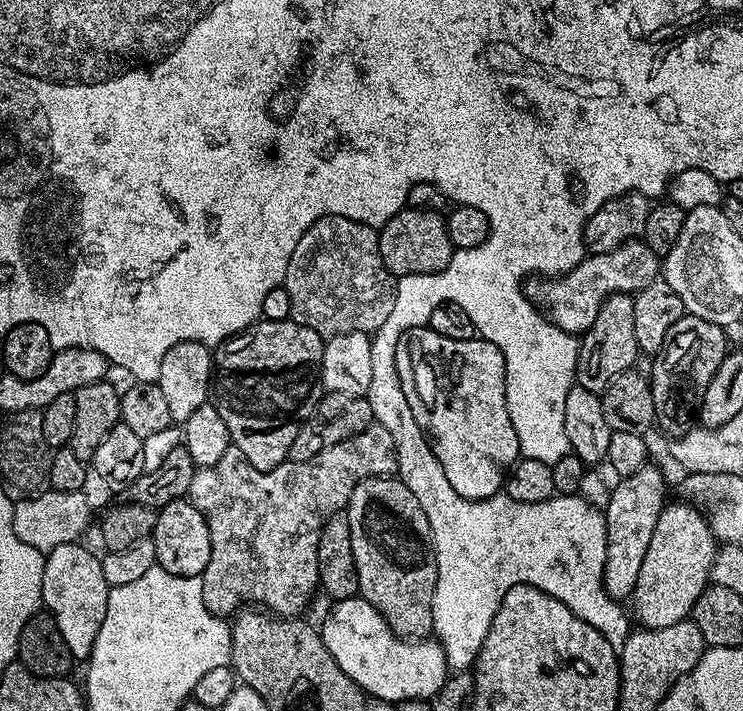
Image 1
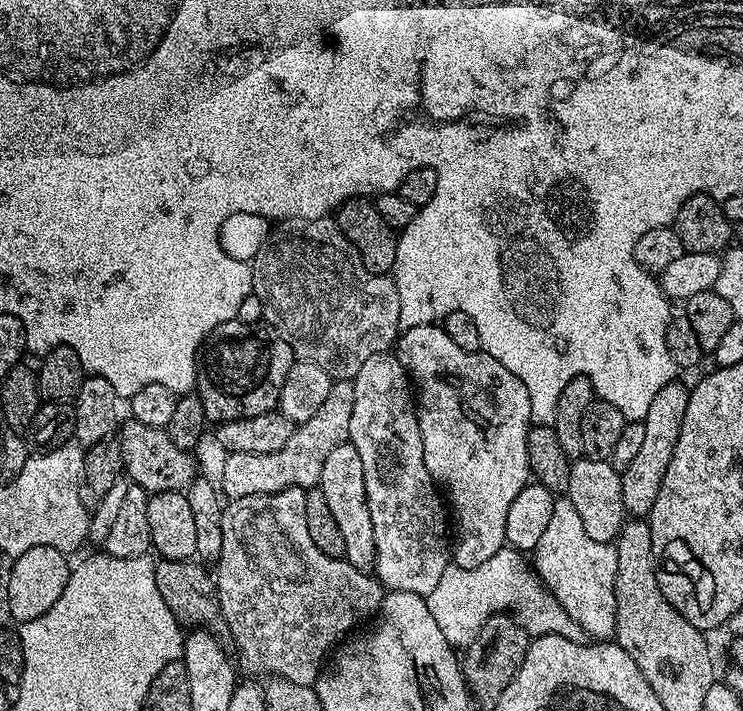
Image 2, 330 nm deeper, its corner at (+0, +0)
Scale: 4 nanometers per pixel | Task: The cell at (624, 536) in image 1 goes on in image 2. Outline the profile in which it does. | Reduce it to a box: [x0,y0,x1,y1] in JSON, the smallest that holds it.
[620,382,690,517]

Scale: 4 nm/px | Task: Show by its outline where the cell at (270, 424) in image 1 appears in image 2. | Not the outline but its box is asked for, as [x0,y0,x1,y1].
[195,320,298,422]

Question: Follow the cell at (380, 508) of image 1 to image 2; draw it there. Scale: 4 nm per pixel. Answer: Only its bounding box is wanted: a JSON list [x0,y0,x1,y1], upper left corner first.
[318,442,376,573]

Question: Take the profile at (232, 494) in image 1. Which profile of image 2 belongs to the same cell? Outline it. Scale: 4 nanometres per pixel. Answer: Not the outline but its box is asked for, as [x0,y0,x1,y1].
[219,380,354,500]

